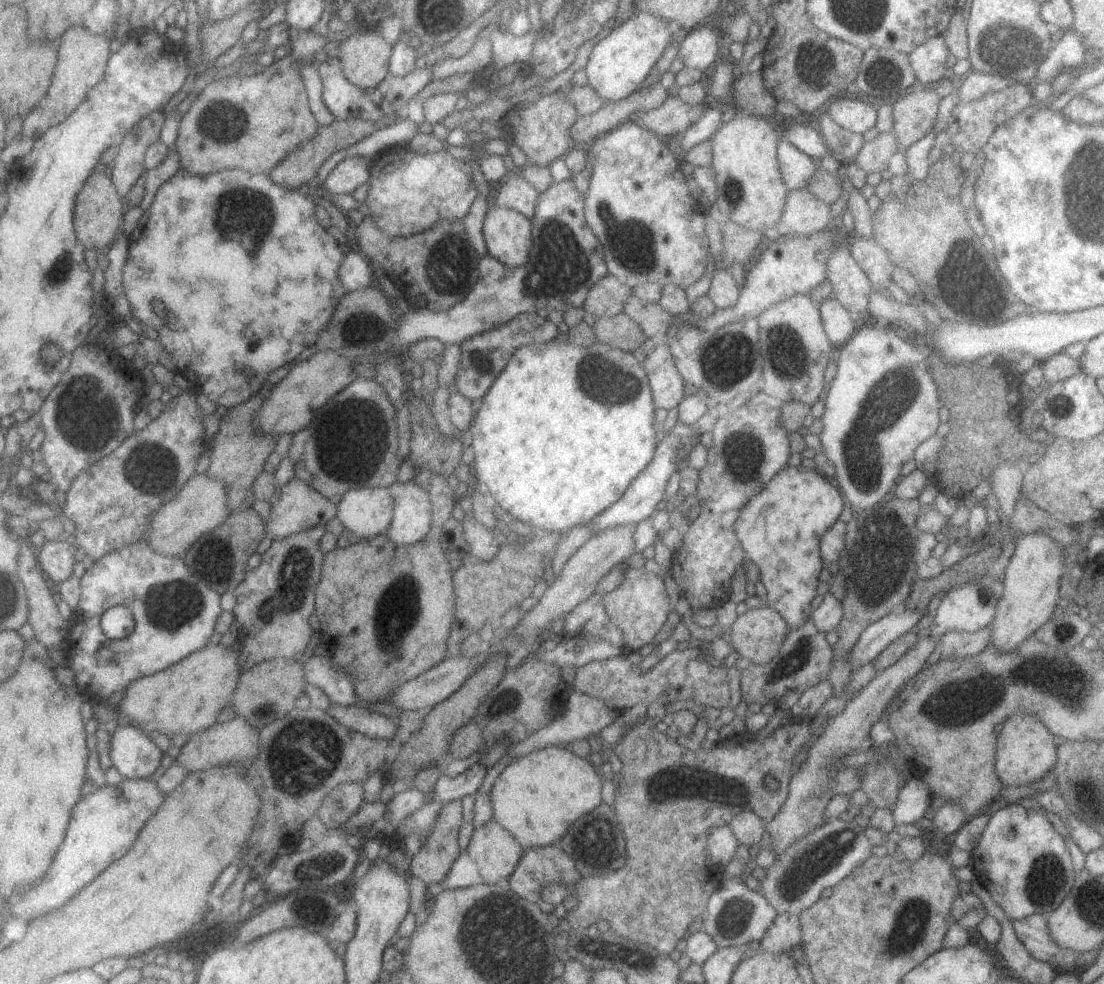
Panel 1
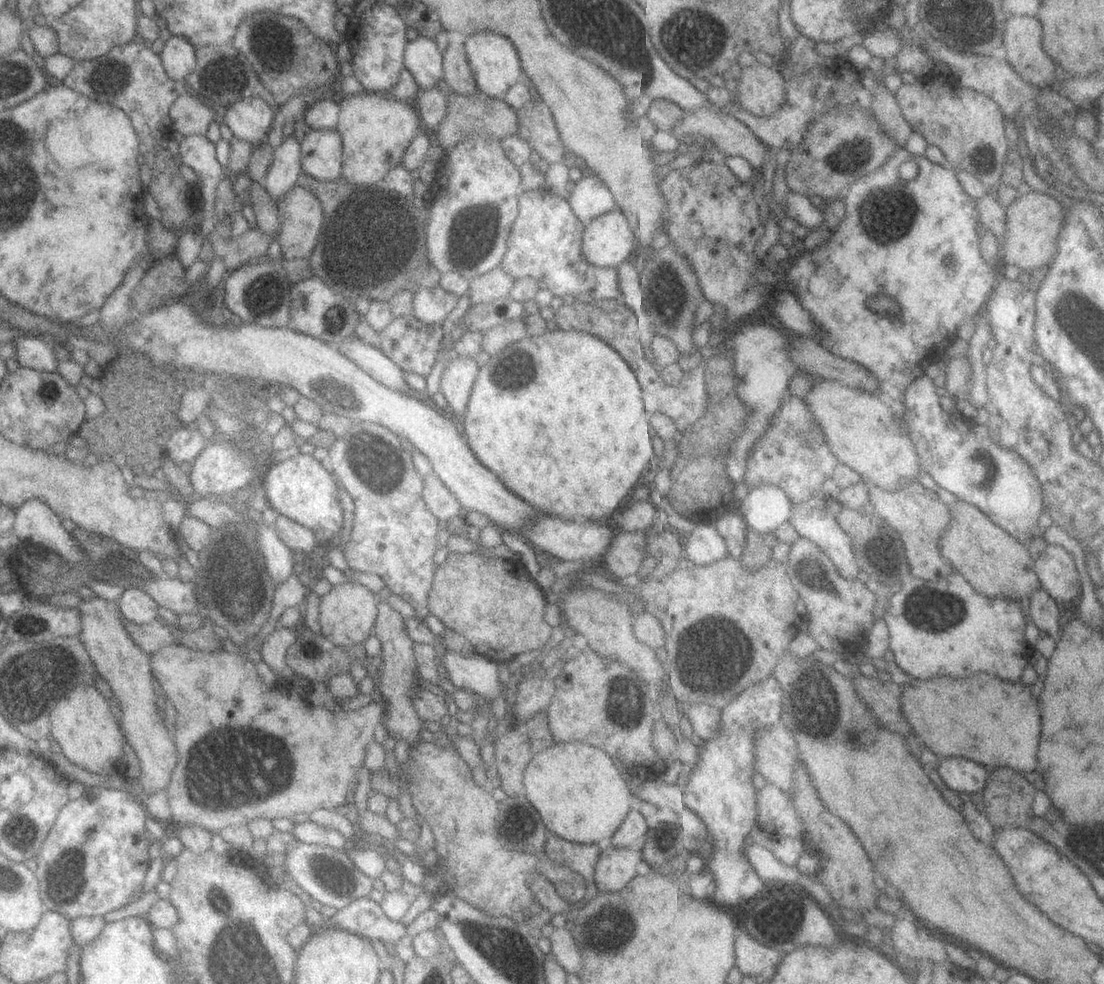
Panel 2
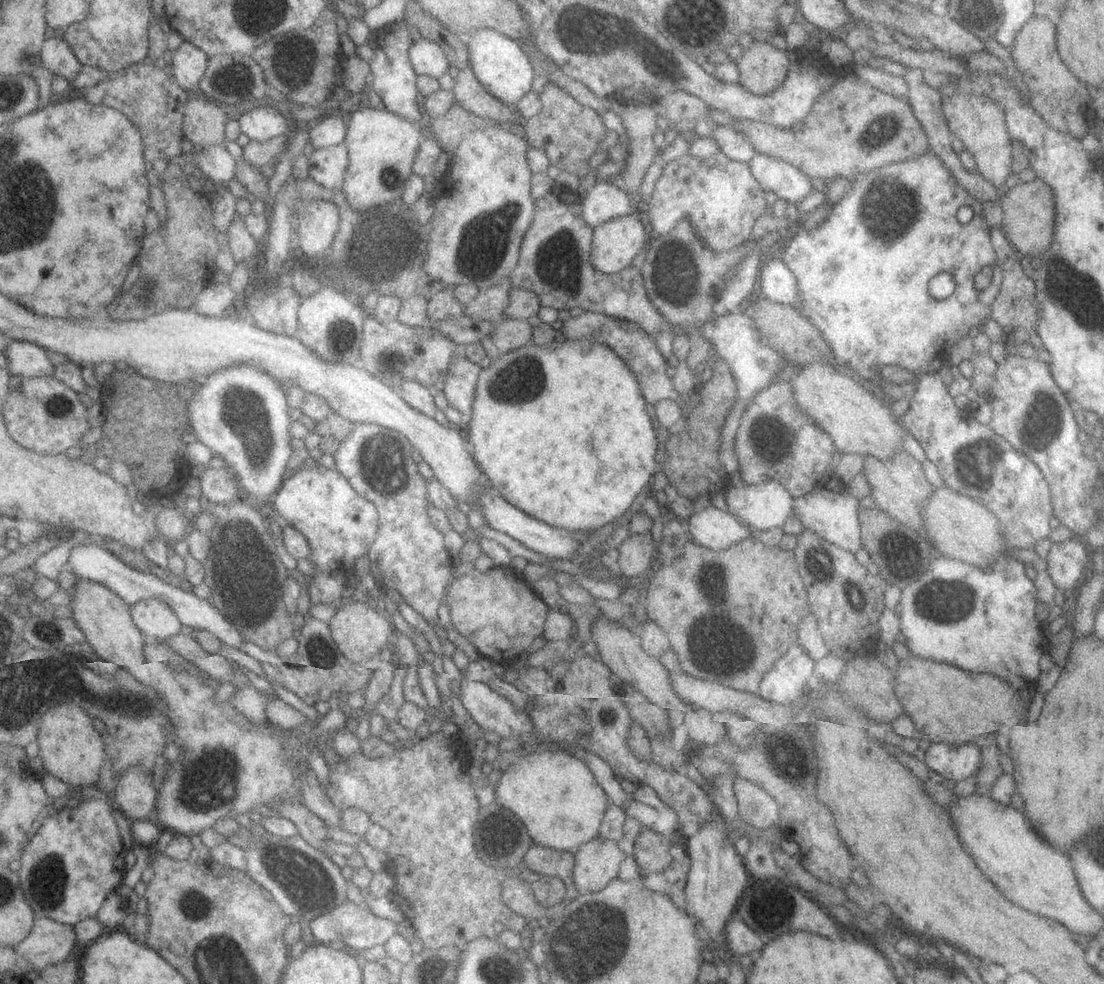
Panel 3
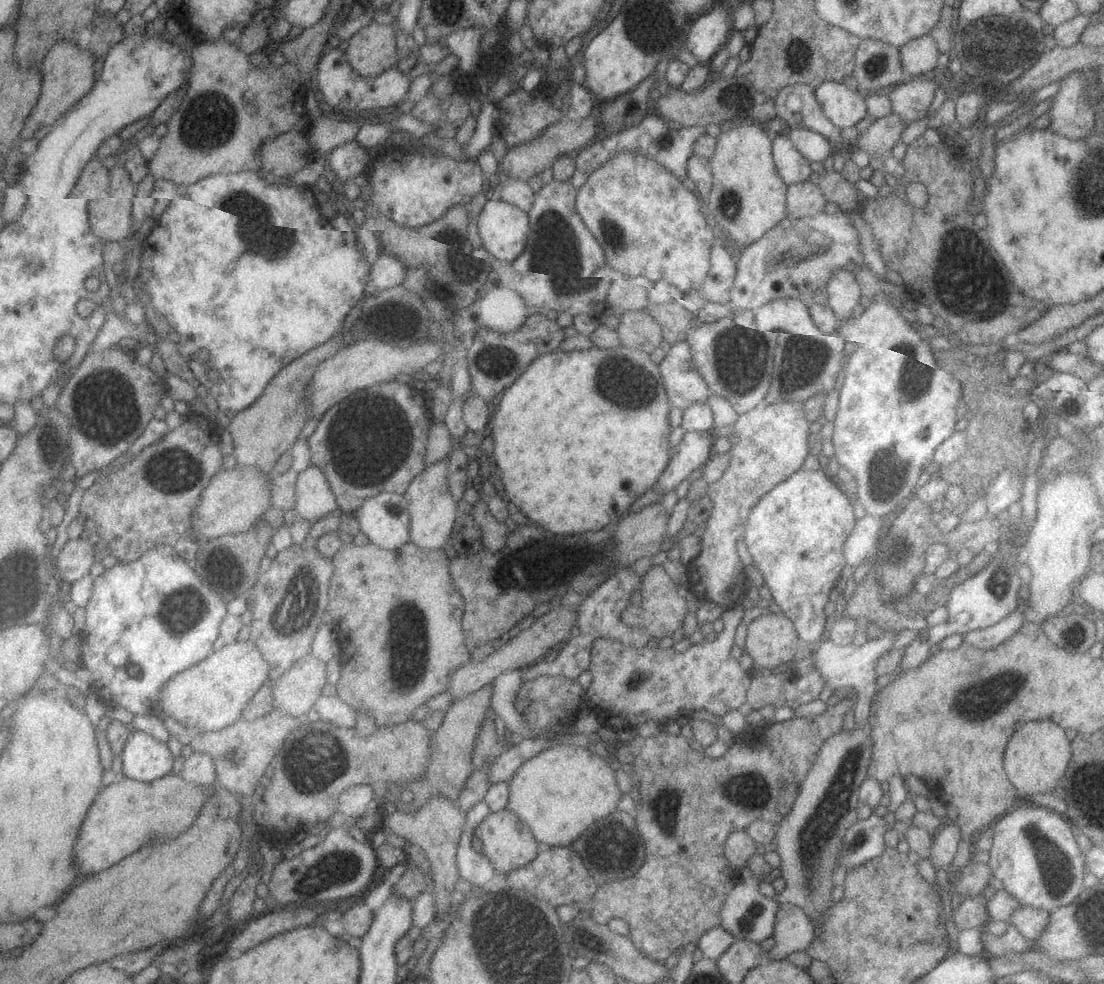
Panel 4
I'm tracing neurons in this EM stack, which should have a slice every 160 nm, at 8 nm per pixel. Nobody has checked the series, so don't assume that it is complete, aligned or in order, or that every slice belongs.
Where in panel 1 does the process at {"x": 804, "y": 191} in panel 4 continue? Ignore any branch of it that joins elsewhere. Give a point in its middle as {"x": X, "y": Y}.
{"x": 803, "y": 214}

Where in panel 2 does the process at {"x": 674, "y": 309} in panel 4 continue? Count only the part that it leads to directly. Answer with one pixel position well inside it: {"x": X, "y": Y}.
{"x": 495, "y": 284}

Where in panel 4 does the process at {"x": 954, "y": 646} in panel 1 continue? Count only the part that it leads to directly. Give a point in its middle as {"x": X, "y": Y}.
{"x": 991, "y": 638}

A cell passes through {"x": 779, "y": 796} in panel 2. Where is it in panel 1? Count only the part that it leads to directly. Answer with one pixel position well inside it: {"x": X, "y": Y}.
{"x": 340, "y": 803}

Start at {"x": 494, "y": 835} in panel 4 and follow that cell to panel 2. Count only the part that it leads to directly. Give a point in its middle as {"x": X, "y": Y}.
{"x": 617, "y": 866}

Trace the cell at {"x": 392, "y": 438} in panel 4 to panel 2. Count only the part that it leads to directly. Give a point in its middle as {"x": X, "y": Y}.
{"x": 793, "y": 455}

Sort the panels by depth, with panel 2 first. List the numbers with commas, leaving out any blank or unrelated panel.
2, 3, 1, 4

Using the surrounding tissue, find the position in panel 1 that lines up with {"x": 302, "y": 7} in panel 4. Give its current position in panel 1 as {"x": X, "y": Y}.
{"x": 313, "y": 9}

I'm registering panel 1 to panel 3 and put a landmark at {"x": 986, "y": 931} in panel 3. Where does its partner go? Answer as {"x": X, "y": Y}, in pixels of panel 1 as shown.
{"x": 103, "y": 932}

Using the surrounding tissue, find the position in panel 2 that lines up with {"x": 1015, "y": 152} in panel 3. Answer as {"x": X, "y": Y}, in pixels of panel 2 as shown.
{"x": 1001, "y": 161}

